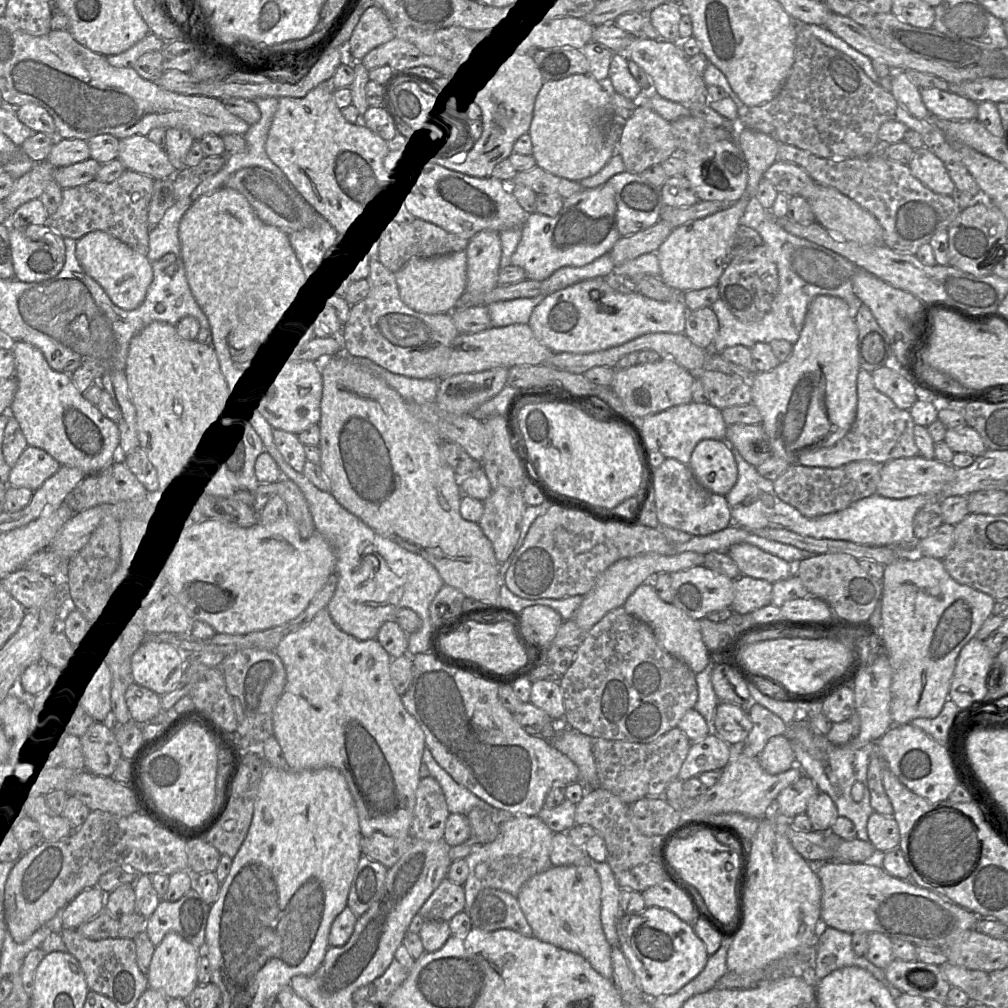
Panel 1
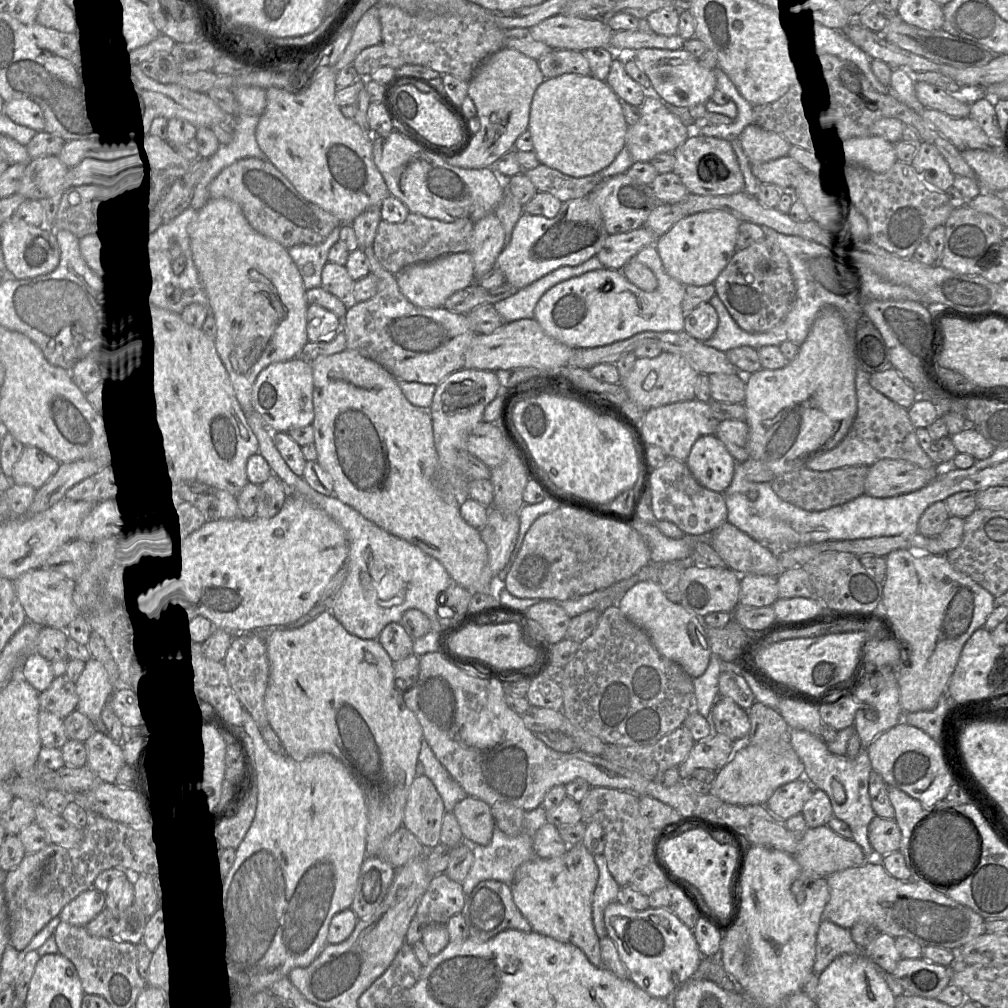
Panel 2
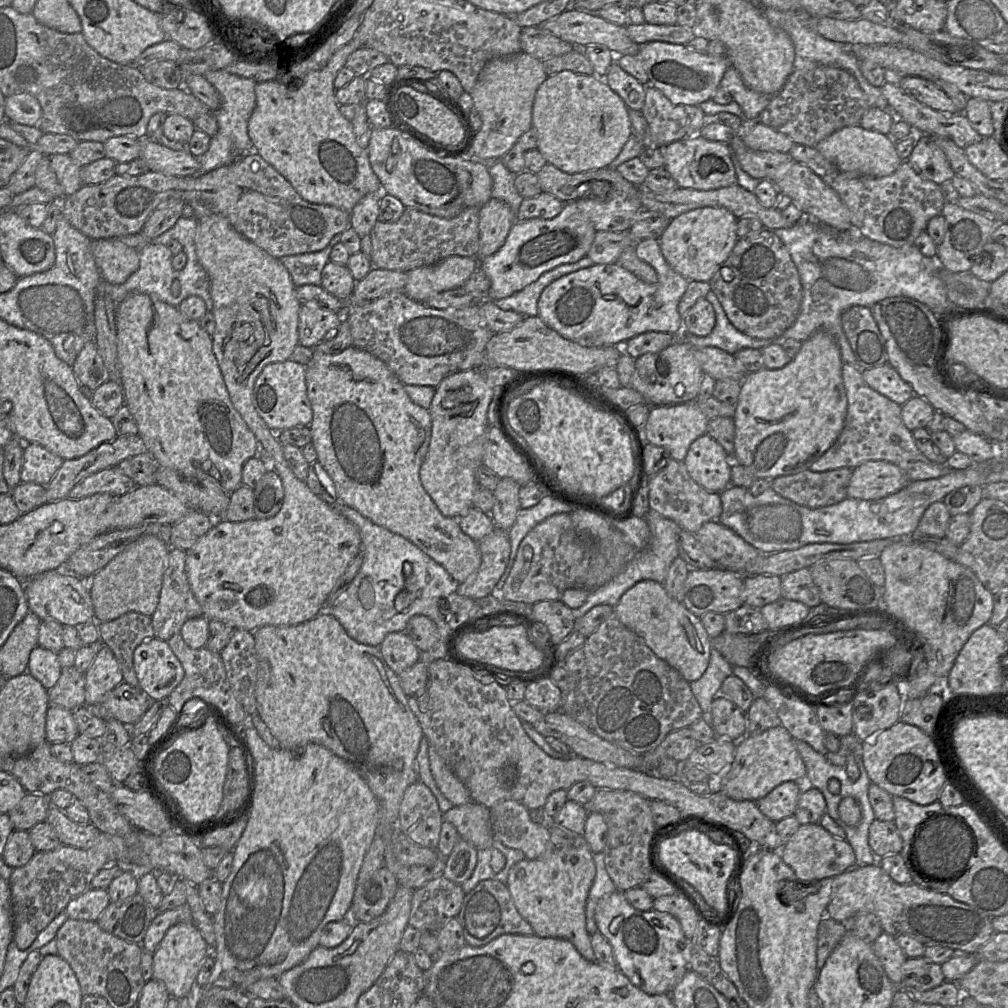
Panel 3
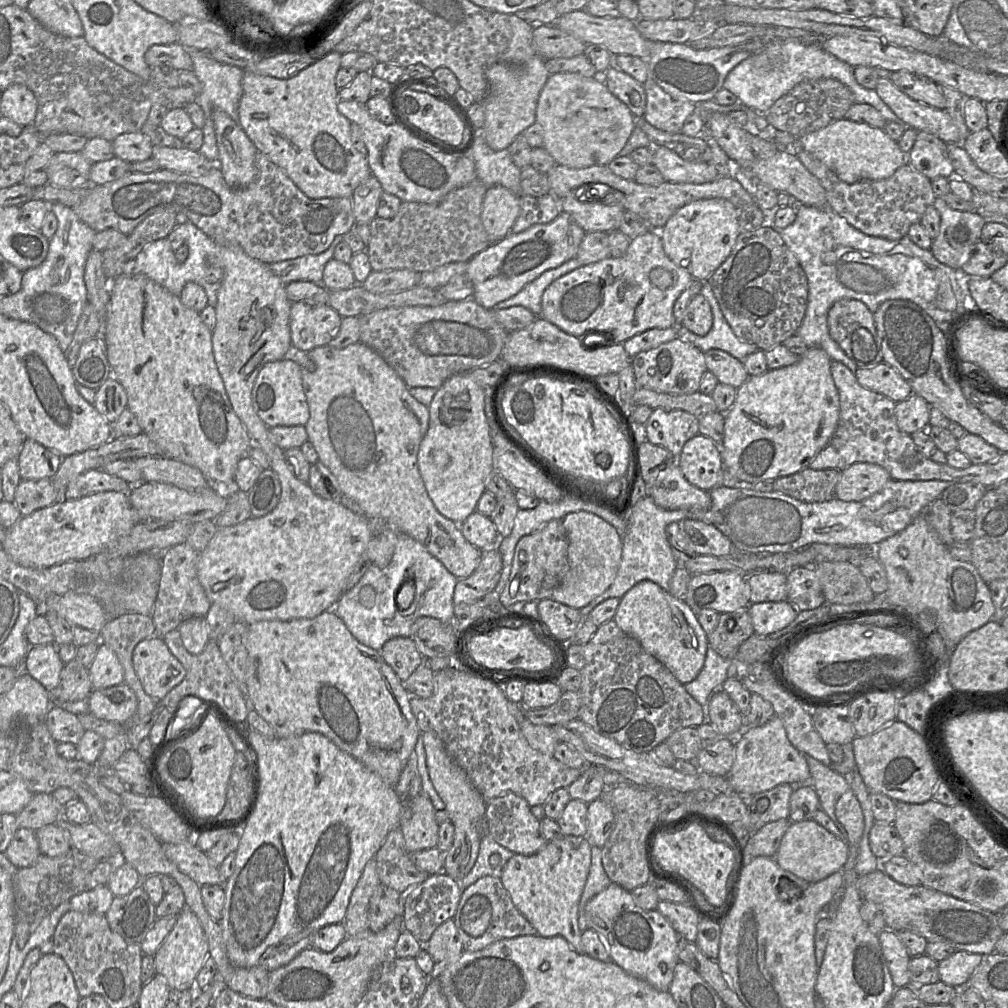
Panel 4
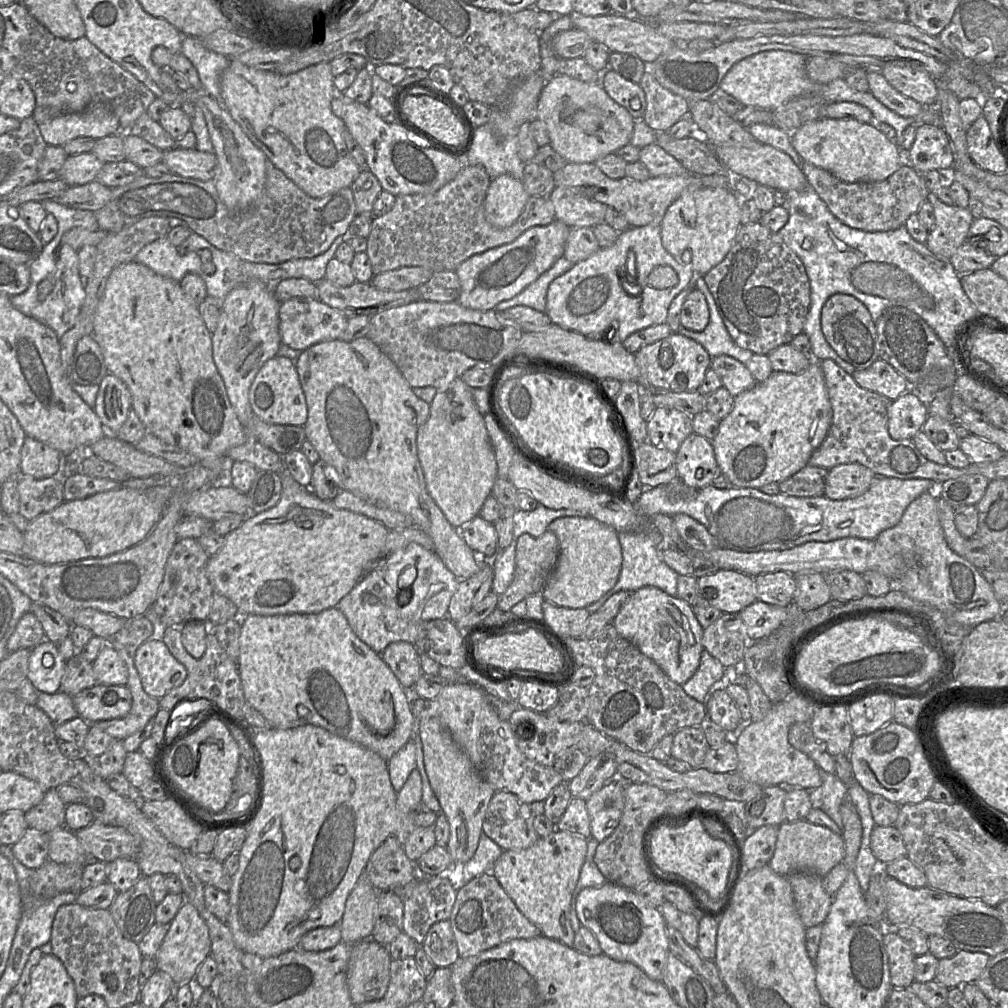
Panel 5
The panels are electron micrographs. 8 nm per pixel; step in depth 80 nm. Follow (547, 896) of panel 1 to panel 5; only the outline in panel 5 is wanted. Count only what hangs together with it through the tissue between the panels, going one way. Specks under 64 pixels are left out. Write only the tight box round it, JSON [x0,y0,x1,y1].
[491,830,588,947]

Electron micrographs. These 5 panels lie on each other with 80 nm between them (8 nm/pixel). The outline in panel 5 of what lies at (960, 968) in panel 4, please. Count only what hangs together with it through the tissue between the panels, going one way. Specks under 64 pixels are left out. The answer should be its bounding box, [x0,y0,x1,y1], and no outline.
[935,950,990,988]

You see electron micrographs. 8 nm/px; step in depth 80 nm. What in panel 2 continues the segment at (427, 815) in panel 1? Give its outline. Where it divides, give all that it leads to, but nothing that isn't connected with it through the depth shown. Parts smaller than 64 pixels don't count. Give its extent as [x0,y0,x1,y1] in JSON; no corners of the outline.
[403,775,444,850]

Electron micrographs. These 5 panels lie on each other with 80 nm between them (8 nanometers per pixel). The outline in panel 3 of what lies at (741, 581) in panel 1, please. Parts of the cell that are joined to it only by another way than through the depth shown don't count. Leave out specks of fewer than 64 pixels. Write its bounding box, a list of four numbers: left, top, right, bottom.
[742,575,782,608]

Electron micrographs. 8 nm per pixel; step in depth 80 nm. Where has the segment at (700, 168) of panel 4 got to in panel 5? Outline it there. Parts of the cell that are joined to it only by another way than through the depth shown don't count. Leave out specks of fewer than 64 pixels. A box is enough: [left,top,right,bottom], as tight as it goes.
[639,144,689,178]

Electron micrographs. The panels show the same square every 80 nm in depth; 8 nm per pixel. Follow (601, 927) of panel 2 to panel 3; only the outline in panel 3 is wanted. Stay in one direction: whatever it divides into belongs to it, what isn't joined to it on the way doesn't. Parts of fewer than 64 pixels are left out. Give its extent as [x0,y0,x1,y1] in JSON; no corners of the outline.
[586,853,617,935]

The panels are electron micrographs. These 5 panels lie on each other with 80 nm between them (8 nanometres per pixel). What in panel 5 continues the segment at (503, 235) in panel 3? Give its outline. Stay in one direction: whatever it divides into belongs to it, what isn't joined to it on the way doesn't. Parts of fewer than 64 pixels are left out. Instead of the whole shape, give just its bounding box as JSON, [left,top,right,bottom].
[485,174,529,229]

